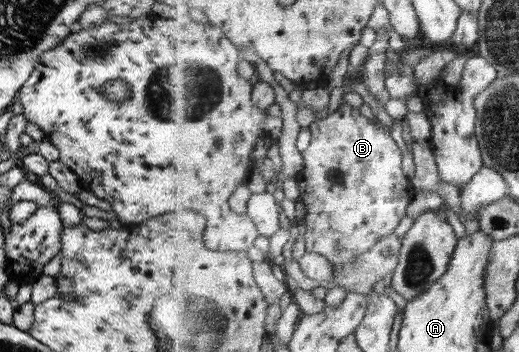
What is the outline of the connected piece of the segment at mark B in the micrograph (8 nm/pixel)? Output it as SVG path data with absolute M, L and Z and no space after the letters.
M341 103L334 113L309 125L311 143L303 152L304 170L298 177L301 203L306 209L307 251L327 257L334 266L354 263L387 235L393 234L406 217L408 205L417 193L402 169L402 151L389 130L360 113L360 108Z

